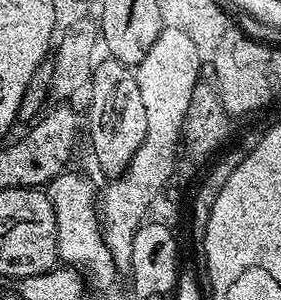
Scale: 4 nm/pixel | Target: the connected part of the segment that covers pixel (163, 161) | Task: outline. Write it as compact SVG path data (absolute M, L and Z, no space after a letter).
M165 27L161 29L154 47L150 47L146 59L135 66L134 72L142 91L149 126L146 127L145 141L138 147L125 172L109 180L105 189L103 187L102 200L98 205L105 243L117 270L131 270L134 235L149 216L150 208L146 205L148 197L153 197L156 189L160 189L160 181L168 177L168 165L172 165L172 145L176 145L176 133L180 130L180 113L185 113L190 107L191 93L202 77L200 64L200 51L189 35Z

